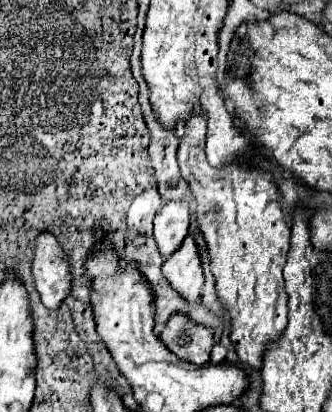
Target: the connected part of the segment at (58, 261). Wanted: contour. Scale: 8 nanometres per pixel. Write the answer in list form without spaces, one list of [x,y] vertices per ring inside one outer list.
[[[49,232],[37,234],[37,242],[33,244],[31,274],[35,278],[35,288],[41,296],[41,302],[51,310],[57,308],[71,292],[67,254],[57,238]]]

